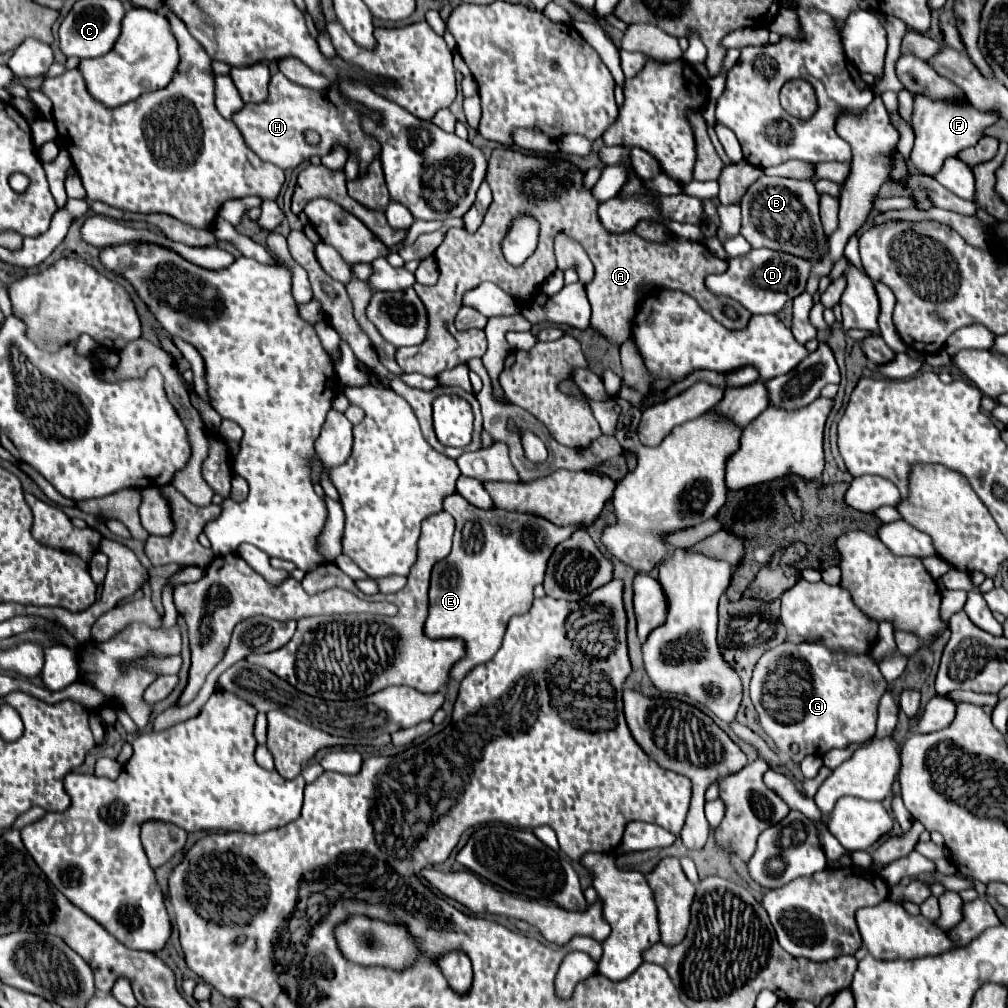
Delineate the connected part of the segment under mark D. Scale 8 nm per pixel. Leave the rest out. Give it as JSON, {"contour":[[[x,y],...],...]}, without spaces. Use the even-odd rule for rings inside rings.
{"contour":[[[760,248],[750,250],[746,256],[730,260],[728,270],[724,274],[708,276],[706,288],[714,296],[728,296],[740,302],[752,314],[778,314],[788,300],[804,292],[808,274],[810,274],[810,262],[804,262],[784,252]]]}

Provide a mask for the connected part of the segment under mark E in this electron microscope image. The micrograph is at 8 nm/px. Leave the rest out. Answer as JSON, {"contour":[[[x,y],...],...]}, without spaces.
{"contour":[[[450,494],[444,500],[444,510],[450,512],[456,520],[456,532],[454,532],[454,546],[448,558],[440,560],[432,568],[430,578],[430,592],[428,592],[428,618],[424,622],[424,634],[428,638],[446,640],[446,638],[460,638],[466,644],[466,656],[458,664],[454,664],[449,673],[449,680],[461,682],[478,664],[488,662],[500,648],[506,624],[512,616],[526,614],[534,600],[534,586],[542,582],[546,562],[550,558],[550,552],[556,548],[558,542],[564,542],[574,530],[572,528],[558,528],[544,518],[518,514],[518,512],[506,512],[500,508],[494,510],[480,510],[472,504],[468,504],[462,496]]]}

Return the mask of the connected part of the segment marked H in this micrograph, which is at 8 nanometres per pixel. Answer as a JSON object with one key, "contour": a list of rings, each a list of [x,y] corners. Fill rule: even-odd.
{"contour":[[[274,74],[270,80],[270,96],[260,104],[246,104],[240,112],[234,114],[234,122],[240,134],[246,140],[246,146],[264,162],[276,164],[282,170],[296,168],[302,162],[308,162],[312,156],[326,156],[334,146],[342,146],[348,154],[358,158],[358,176],[366,174],[366,166],[376,160],[382,150],[382,144],[374,140],[372,134],[366,134],[360,118],[370,118],[376,124],[382,124],[378,112],[368,112],[360,102],[348,100],[338,88],[310,90],[298,84],[292,84],[284,74]],[[304,130],[316,130],[320,134],[318,146],[306,146]]]}

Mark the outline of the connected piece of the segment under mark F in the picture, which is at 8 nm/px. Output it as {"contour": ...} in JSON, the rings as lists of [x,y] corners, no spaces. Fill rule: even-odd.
{"contour":[[[924,96],[914,98],[914,110],[912,110],[912,128],[916,134],[914,148],[910,152],[910,162],[914,168],[918,168],[926,176],[934,176],[942,170],[942,164],[946,158],[956,156],[960,150],[974,146],[980,138],[986,126],[994,124],[998,120],[996,114],[978,112],[970,104],[944,104],[944,102],[932,102]]]}

